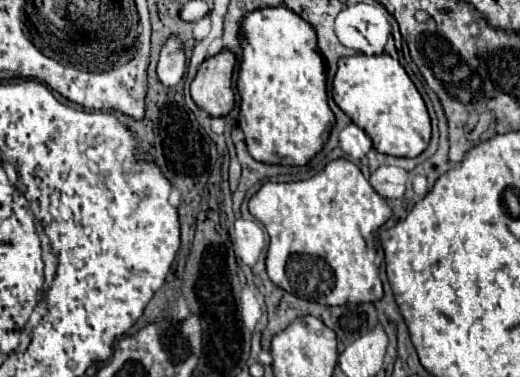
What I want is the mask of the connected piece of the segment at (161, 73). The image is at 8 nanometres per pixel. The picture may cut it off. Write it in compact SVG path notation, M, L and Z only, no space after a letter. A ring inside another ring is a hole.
M169 37L165 47L161 49L161 57L157 63L157 77L165 87L173 87L183 79L185 73L185 55L177 37Z

